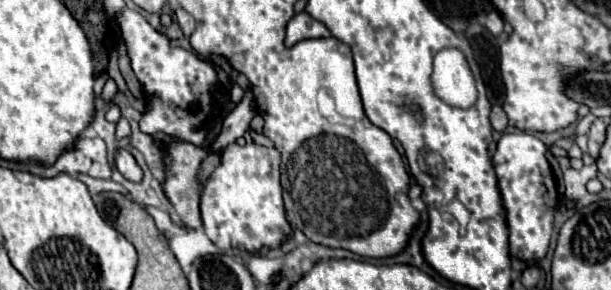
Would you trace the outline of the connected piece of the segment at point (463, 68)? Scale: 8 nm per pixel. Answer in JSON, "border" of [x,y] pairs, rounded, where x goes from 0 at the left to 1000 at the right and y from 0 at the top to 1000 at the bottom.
{"border":[[[730,166],[710,193],[707,297],[717,338],[736,366],[769,372],[779,345],[779,290],[753,172]]]}

